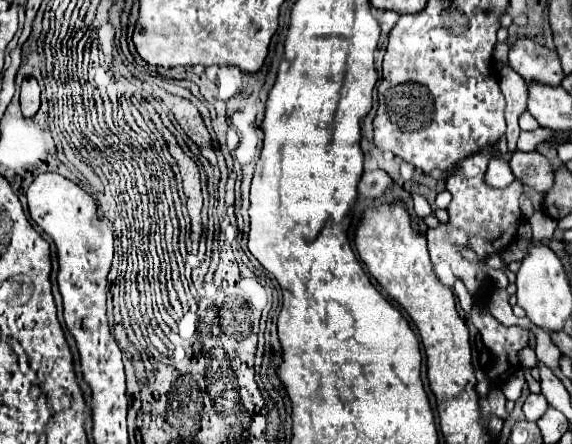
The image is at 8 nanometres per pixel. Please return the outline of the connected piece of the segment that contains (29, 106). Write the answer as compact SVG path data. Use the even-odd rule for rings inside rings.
M33 77L23 79L21 83L21 111L23 117L33 117L39 111L39 85Z

